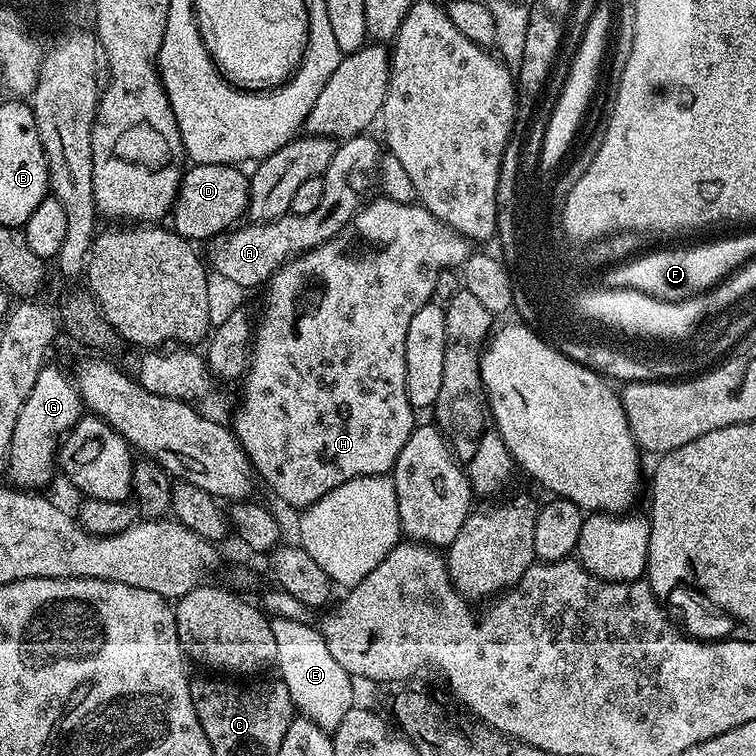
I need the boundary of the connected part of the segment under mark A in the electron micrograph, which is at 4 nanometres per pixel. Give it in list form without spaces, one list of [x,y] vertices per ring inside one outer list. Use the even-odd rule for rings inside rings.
[[[361,134],[337,143],[334,158],[330,158],[330,166],[324,171],[322,202],[318,202],[318,206],[315,210],[310,210],[310,214],[289,214],[280,216],[277,220],[244,222],[212,237],[207,245],[208,256],[206,252],[211,271],[238,282],[239,286],[247,290],[253,290],[259,284],[260,287],[265,285],[269,277],[288,261],[339,236],[352,221],[352,217],[364,207],[369,195],[367,192],[377,187],[382,144],[377,137],[376,140],[372,134]]]

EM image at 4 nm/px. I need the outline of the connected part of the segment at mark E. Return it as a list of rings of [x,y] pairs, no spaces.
[[[272,620],[274,642],[278,642],[278,654],[275,667],[280,668],[279,679],[284,681],[290,690],[295,711],[314,722],[321,730],[329,734],[335,732],[338,722],[346,718],[348,711],[354,706],[352,700],[356,692],[352,689],[353,677],[348,675],[338,661],[330,654],[326,642],[322,638],[319,627],[303,624],[300,620]]]

